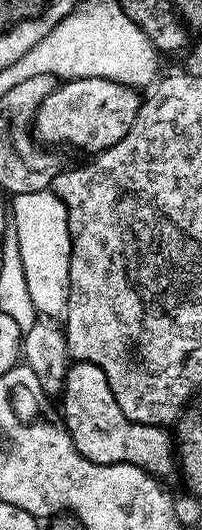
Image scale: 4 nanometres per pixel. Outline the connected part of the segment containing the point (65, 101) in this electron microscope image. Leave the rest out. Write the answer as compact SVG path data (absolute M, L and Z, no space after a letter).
M102 77L61 82L36 111L34 135L48 147L73 147L76 151L99 153L113 147L138 117L142 95L135 87Z

